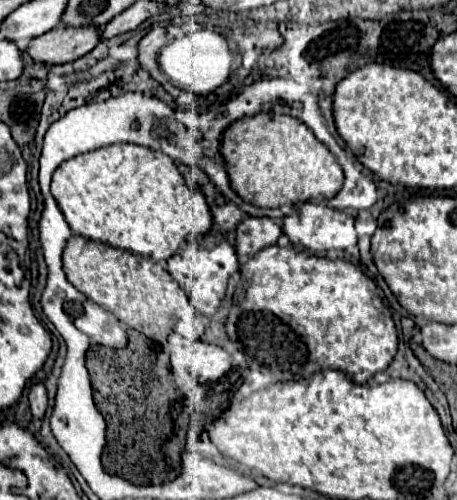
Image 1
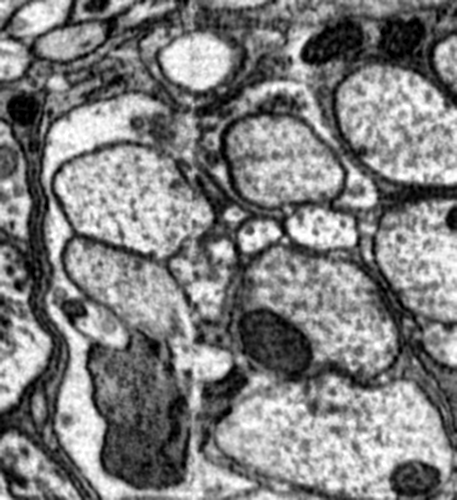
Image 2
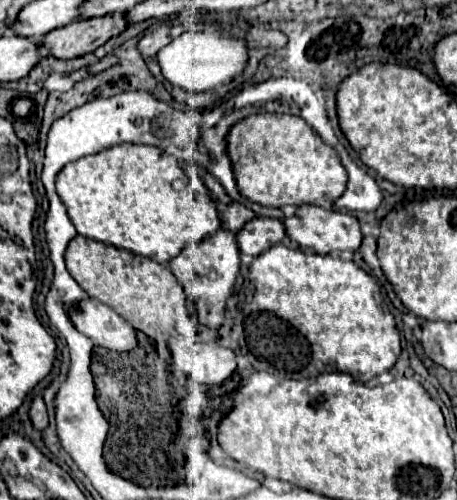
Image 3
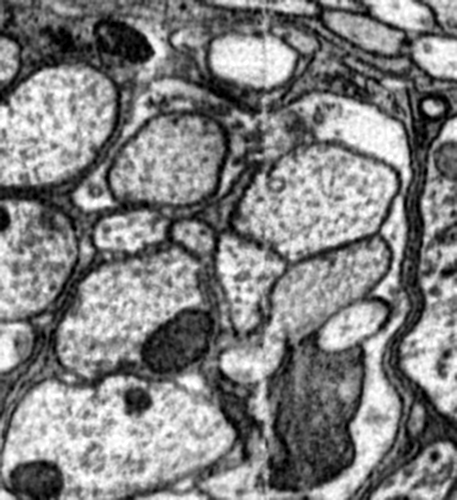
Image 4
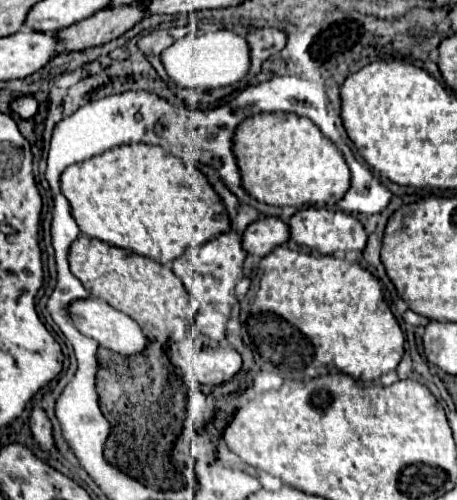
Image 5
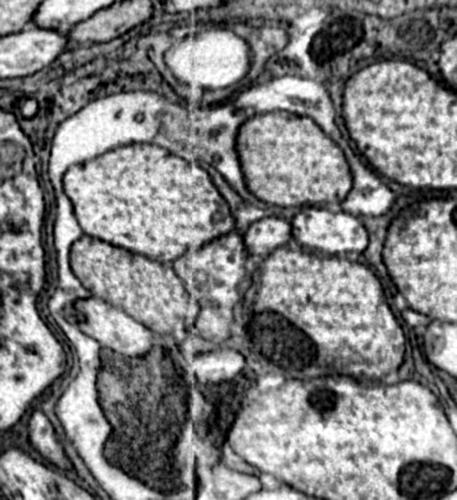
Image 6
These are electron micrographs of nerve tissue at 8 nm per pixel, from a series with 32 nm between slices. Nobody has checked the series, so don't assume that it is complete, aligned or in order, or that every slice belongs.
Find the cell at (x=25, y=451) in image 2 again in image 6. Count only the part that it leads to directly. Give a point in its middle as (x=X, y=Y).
(x=29, y=485)

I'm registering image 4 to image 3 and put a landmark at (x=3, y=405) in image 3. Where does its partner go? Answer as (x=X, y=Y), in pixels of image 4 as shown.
(x=453, y=405)

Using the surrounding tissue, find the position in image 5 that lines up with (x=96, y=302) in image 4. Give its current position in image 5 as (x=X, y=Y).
(x=360, y=302)

